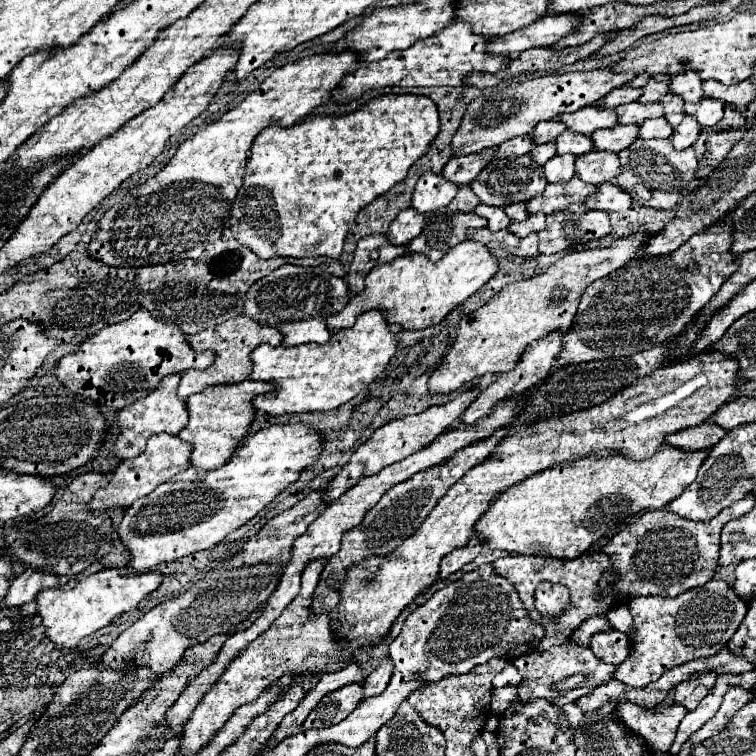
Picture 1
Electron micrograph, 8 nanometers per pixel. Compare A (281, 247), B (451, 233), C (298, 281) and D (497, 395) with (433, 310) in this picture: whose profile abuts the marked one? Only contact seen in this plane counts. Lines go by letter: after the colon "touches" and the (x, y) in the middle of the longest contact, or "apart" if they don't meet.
A: apart
B: touches (441, 257)
C: touches (343, 307)
D: apart

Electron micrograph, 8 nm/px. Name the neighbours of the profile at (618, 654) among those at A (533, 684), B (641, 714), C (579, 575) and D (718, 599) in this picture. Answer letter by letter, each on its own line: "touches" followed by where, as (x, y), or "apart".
A: touches (598, 657)
B: apart
C: apart
D: touches (626, 656)

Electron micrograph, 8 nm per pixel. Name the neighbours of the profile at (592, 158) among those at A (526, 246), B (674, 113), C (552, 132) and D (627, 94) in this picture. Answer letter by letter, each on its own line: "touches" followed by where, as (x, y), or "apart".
A: apart
B: apart
C: apart
D: apart

